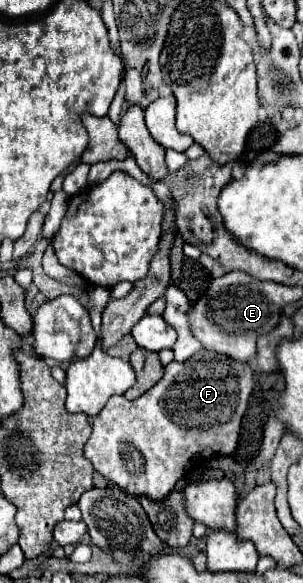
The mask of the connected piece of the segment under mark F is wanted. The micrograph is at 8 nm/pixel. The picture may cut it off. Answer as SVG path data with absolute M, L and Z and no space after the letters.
M200 350L196 352L192 358L188 358L186 362L170 362L164 370L164 376L158 384L154 384L146 394L142 394L140 398L136 400L126 400L124 396L112 396L106 406L100 410L100 414L96 416L94 420L94 426L92 426L92 436L88 438L86 446L84 446L84 456L92 462L94 470L100 472L108 482L120 486L122 490L126 490L128 494L132 496L146 496L150 500L160 500L160 498L166 498L174 484L186 474L186 470L192 468L192 462L200 458L200 454L208 454L208 456L214 456L214 454L232 454L236 450L236 444L238 444L238 436L240 436L240 424L242 424L242 416L248 408L248 400L250 400L250 394L254 390L254 368L246 362L238 362L238 360L232 360L224 354L218 354L218 352L212 352L212 350Z

